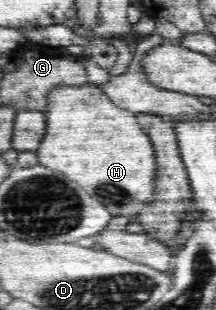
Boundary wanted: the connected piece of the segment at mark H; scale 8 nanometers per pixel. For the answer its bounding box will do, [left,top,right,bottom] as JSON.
[38,84,154,219]

